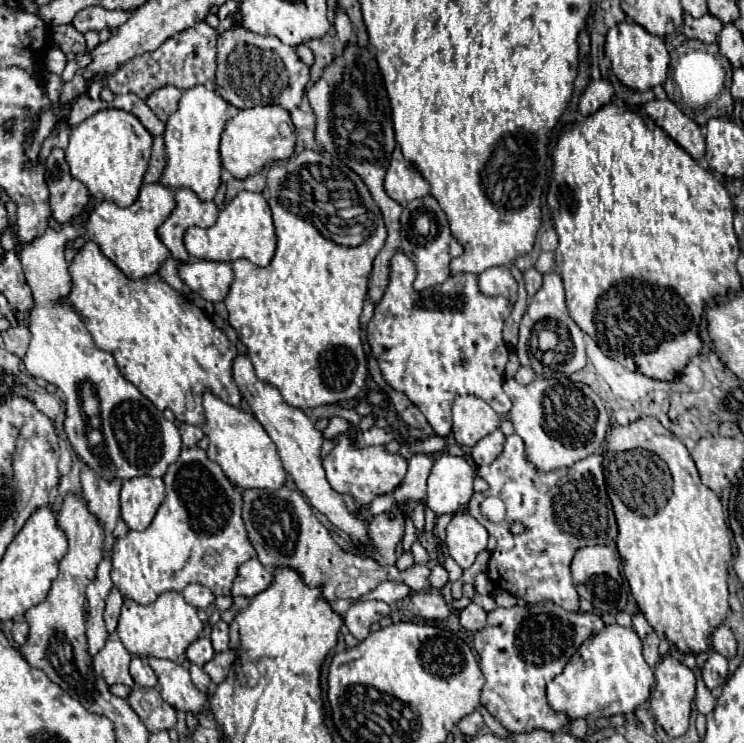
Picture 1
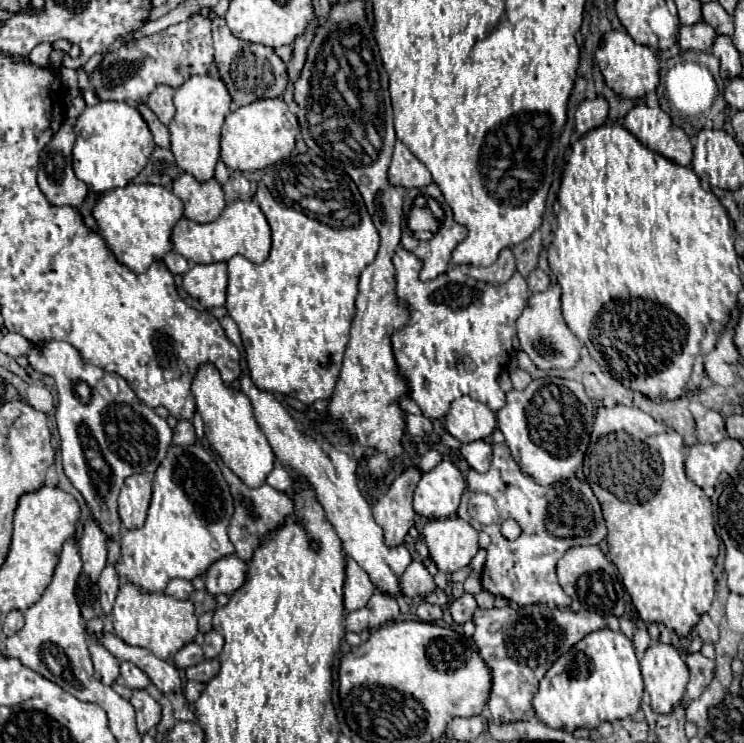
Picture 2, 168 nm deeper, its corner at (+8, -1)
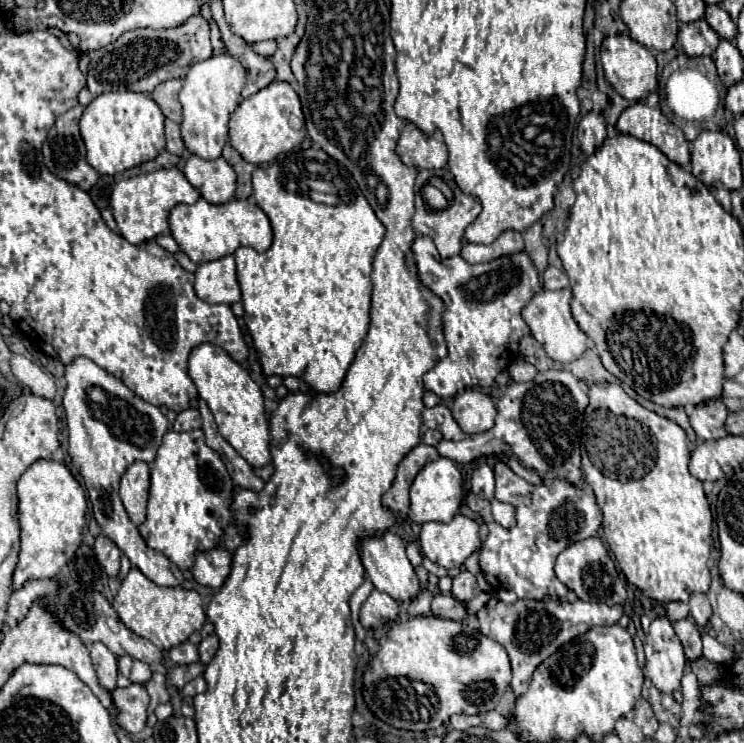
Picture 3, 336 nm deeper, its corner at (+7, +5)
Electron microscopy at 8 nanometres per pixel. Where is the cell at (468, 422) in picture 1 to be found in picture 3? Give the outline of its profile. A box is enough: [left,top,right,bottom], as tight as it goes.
[453,390,495,434]

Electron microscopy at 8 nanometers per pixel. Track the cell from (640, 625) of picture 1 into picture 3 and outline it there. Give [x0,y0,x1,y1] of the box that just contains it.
[673,618,701,660]

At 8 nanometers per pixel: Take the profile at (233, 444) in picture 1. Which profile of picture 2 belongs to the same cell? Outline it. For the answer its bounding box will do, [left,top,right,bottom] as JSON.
[192,364,274,488]

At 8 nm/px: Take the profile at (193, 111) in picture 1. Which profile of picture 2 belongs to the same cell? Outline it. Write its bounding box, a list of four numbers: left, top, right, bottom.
[168,76,230,182]

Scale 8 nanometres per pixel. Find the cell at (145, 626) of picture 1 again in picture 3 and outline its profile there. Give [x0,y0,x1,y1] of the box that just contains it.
[113,568,205,652]

